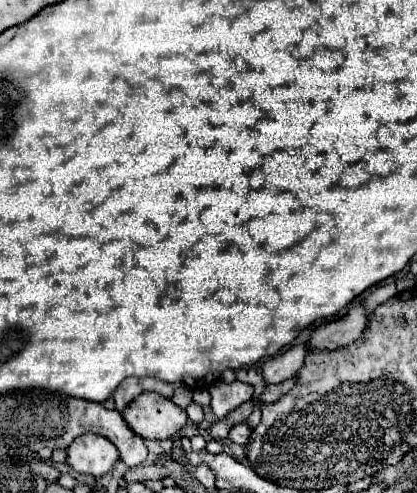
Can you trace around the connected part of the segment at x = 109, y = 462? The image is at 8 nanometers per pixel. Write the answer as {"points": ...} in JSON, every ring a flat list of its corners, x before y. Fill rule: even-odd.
{"points":[[86,433,74,439,66,453,68,453,66,463,74,471,94,477,106,475,118,461,118,449,114,449,114,445,106,441,102,435,94,433]]}

